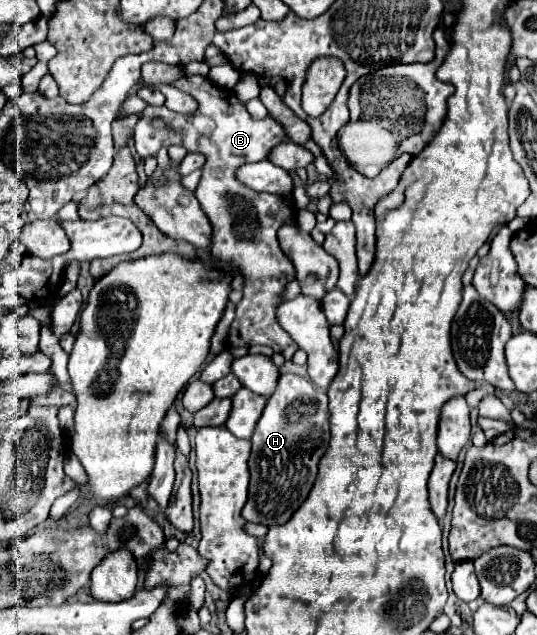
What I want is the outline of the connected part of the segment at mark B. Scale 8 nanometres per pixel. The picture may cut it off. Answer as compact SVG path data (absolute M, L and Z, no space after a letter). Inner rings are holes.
M181 76L173 82L173 86L185 92L189 90L189 94L193 94L193 98L199 102L199 110L195 116L185 116L171 112L165 106L145 106L133 132L137 154L147 158L157 154L157 142L177 142L187 152L201 152L205 156L195 198L213 226L211 256L235 266L243 274L243 298L235 306L235 328L231 324L227 342L231 348L265 344L275 352L281 352L285 360L291 360L299 346L279 326L275 312L283 304L285 286L295 280L295 266L281 250L277 230L283 224L295 224L295 208L291 208L291 202L279 194L257 192L237 180L237 170L241 164L267 158L273 146L287 140L287 134L271 116L253 120L233 90L215 86L207 76ZM153 116L163 116L173 132L151 128Z

